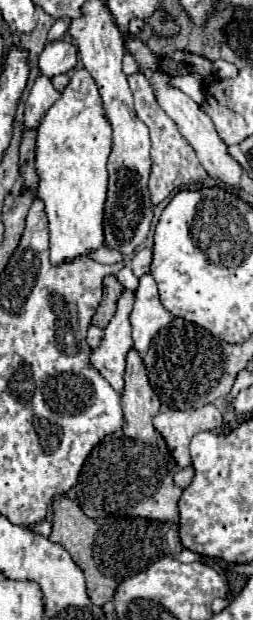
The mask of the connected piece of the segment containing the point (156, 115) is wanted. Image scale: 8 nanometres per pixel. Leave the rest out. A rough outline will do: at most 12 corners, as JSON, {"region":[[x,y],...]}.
{"region":[[128,76],[150,128],[152,204],[208,176],[158,106],[150,82]]}

